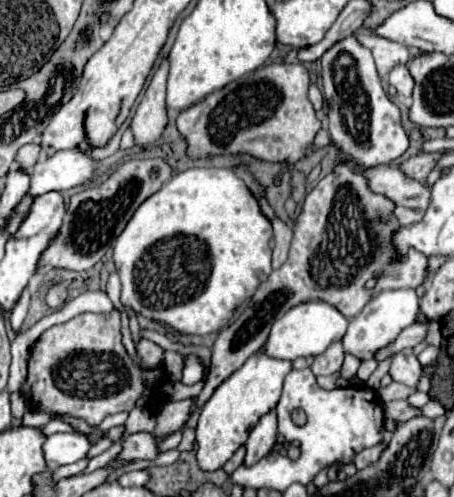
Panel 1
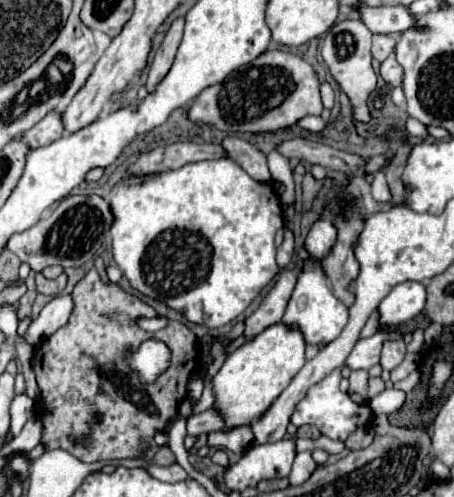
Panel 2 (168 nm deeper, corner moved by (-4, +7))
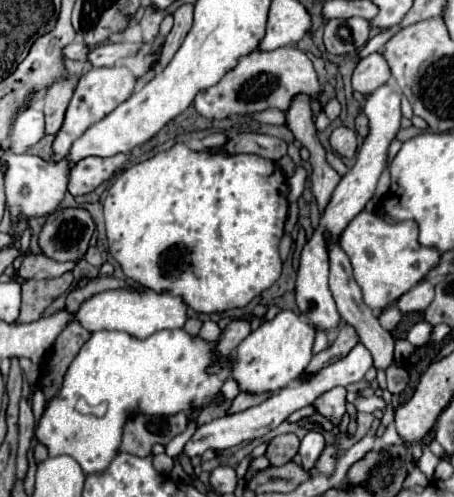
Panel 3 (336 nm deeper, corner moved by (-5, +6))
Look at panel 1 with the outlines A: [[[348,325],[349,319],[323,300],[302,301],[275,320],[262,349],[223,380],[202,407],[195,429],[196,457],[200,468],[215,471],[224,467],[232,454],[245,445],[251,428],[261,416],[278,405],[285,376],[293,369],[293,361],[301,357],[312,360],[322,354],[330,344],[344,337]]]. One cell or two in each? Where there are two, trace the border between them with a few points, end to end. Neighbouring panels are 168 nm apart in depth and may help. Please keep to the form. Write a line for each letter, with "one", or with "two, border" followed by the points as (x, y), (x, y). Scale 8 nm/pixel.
A: two, border (263, 349), (271, 357), (292, 361)

